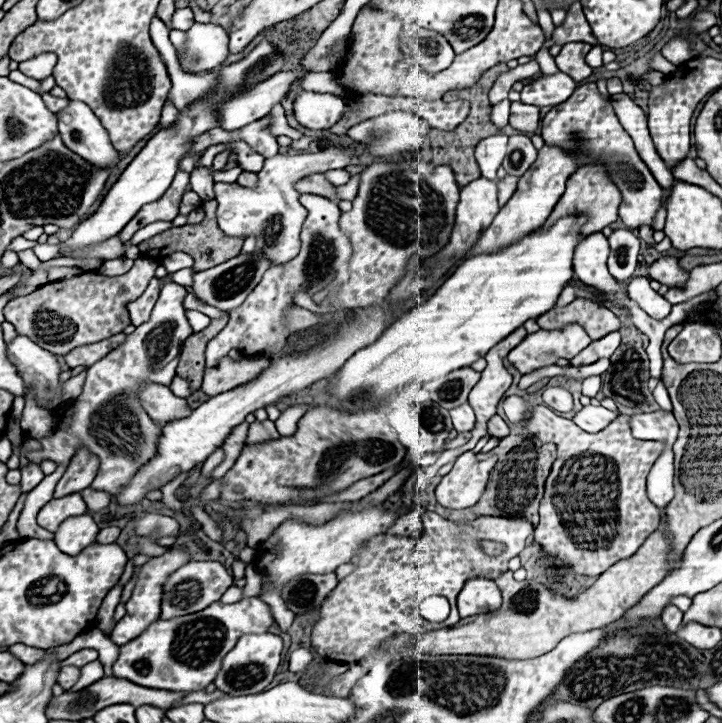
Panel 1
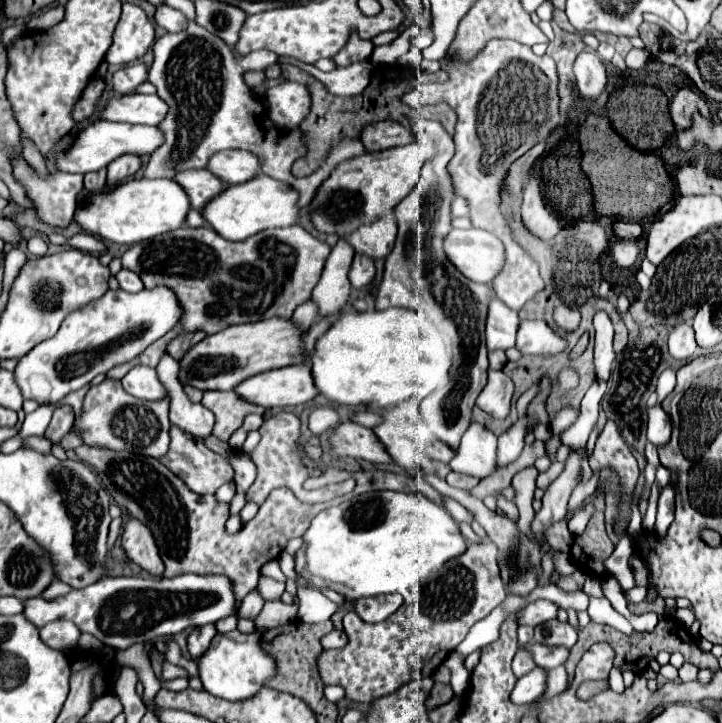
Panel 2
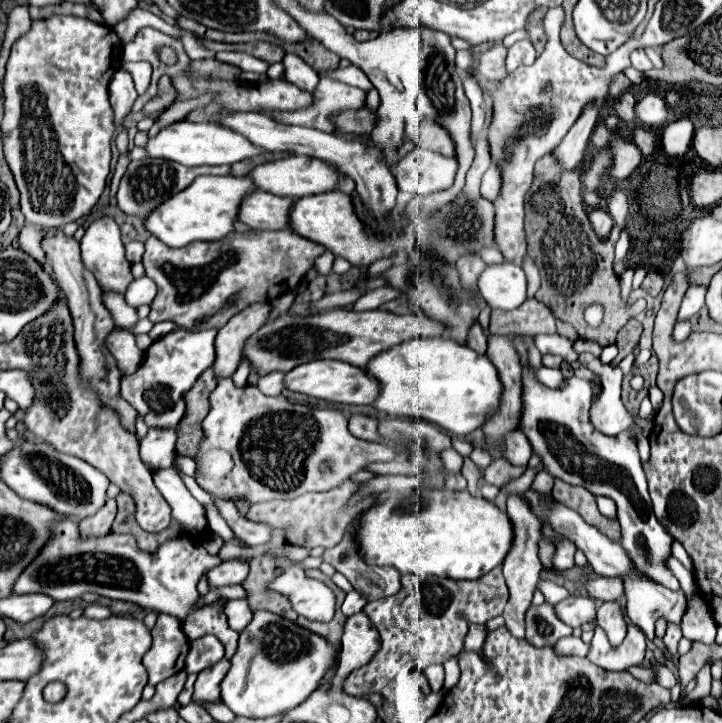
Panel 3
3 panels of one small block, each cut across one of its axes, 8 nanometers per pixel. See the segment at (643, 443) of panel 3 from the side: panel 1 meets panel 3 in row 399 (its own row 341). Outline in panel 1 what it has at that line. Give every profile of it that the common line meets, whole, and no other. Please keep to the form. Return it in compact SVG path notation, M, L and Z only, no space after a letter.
M610 332L608 336L604 336L602 340L592 342L588 348L584 348L578 356L574 356L570 362L572 366L584 366L584 364L592 364L600 358L610 358L616 348L620 346L620 332Z

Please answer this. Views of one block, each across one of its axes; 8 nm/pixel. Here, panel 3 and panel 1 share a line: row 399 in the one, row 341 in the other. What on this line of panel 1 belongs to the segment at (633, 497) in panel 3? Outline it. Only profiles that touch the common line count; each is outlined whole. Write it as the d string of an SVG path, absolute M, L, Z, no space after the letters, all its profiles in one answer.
M570 324L564 330L538 330L528 334L526 340L508 354L508 360L520 374L528 374L554 364L558 358L574 358L590 342L590 336L578 324Z

